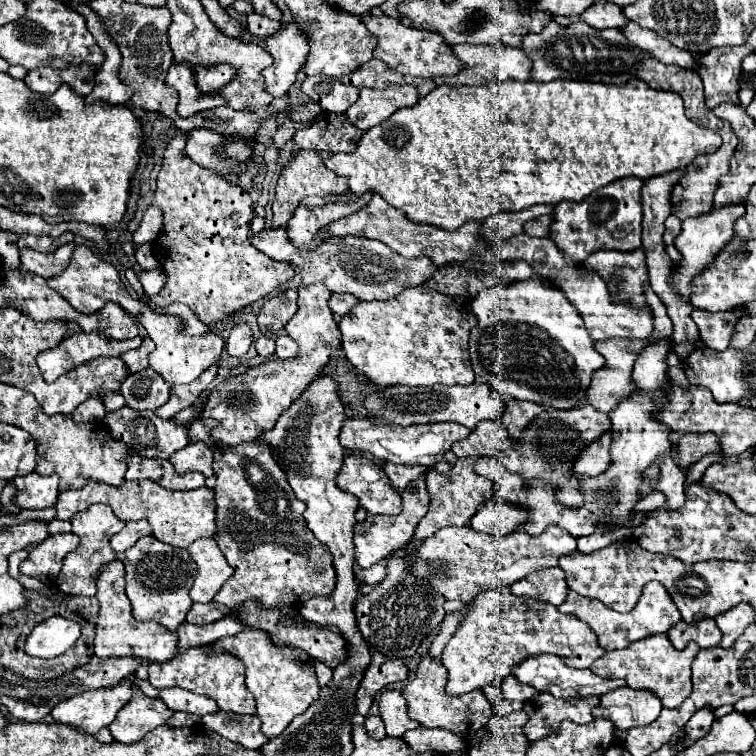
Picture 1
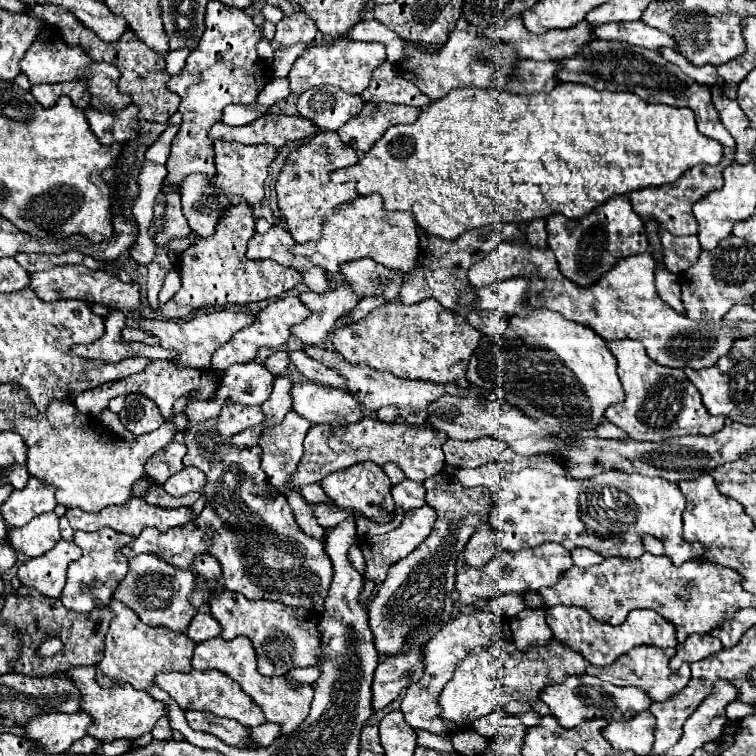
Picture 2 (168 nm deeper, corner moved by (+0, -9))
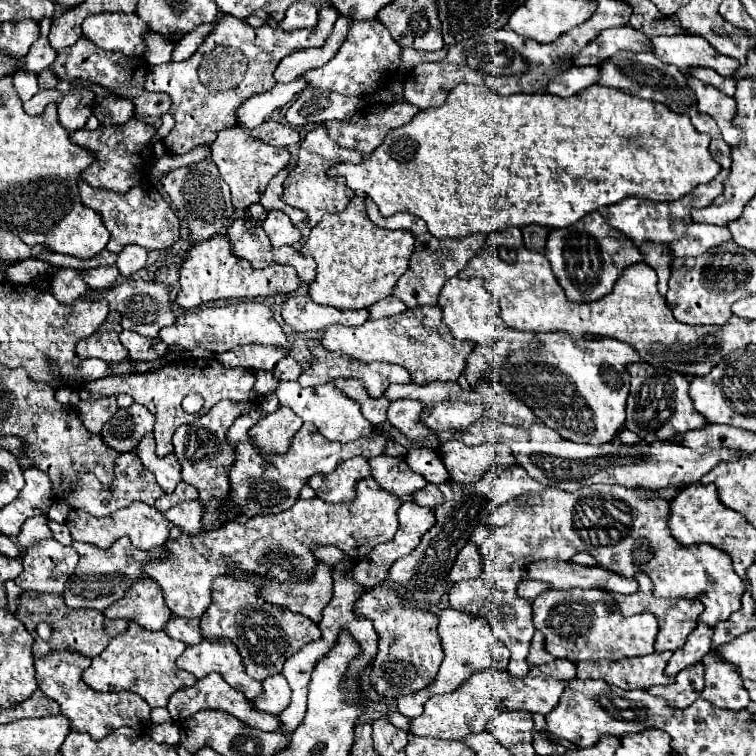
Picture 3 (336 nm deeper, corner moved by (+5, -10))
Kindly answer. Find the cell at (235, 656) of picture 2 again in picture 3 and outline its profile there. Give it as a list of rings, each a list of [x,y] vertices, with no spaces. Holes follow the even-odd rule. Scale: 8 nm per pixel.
[[[204,638],[200,644],[188,646],[186,652],[176,660],[176,664],[196,678],[218,672],[234,690],[244,692],[244,696],[250,700],[254,700],[254,696],[262,696],[262,682],[246,674],[242,656],[234,648],[234,644],[230,644],[230,640]]]

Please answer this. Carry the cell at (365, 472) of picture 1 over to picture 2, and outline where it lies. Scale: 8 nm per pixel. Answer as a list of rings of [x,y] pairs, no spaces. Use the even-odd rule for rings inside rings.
[[[363,461],[357,465],[351,465],[343,471],[331,473],[327,475],[321,483],[323,491],[327,493],[327,497],[343,509],[353,509],[363,513],[367,519],[375,521],[375,523],[389,523],[389,519],[379,519],[379,503],[383,503],[383,507],[387,507],[387,511],[395,511],[395,501],[391,497],[391,481],[389,477],[383,473],[383,469],[371,461]]]

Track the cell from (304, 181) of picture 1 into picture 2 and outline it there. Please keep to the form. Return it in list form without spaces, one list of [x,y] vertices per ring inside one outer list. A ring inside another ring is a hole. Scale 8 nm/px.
[[[317,131],[307,143],[289,153],[289,159],[281,169],[275,189],[281,219],[287,223],[287,229],[297,243],[319,239],[329,211],[357,197],[357,189],[353,185],[333,185],[329,179],[331,171],[355,165],[357,161],[357,153],[351,147],[343,145],[335,131]]]

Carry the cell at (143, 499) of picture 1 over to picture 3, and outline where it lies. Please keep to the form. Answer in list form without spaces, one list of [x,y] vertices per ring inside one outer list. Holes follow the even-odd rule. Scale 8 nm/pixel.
[[[134,502],[128,508],[118,510],[110,518],[94,518],[90,514],[76,514],[76,516],[72,516],[72,510],[70,510],[70,514],[66,518],[66,526],[72,532],[74,540],[90,542],[94,546],[98,544],[98,548],[108,548],[120,536],[128,536],[136,548],[150,550],[150,548],[162,546],[166,542],[166,538],[170,536],[170,530],[172,530],[174,524],[170,524],[154,506],[148,506],[148,504],[142,504],[142,502]]]

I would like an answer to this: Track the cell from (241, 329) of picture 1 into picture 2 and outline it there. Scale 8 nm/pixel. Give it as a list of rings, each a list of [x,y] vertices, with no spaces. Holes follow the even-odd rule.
[[[285,297],[285,299],[277,299],[275,303],[267,305],[263,311],[257,313],[257,321],[251,327],[245,327],[243,331],[235,333],[233,339],[229,343],[225,343],[223,347],[219,347],[213,355],[211,355],[211,367],[219,369],[219,371],[227,371],[227,367],[231,367],[233,363],[247,363],[253,361],[259,347],[281,347],[283,343],[287,343],[287,339],[291,337],[291,327],[305,321],[309,317],[309,309],[299,301],[299,297]]]

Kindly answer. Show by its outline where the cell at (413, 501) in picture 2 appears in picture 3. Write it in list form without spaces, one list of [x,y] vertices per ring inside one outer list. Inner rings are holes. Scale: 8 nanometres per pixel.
[[[426,484],[422,490],[414,492],[412,496],[414,496],[414,504],[418,504],[418,506],[434,508],[436,504],[442,502],[442,494],[440,494],[440,490],[434,484]]]

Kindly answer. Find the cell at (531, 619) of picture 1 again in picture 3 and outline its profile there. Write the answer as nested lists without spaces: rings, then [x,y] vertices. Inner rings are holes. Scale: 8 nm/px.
[[[554,660],[550,664],[532,666],[522,680],[510,680],[508,672],[482,670],[462,682],[458,690],[444,696],[432,696],[424,704],[424,714],[414,718],[410,728],[416,736],[434,736],[434,738],[464,738],[472,732],[486,730],[490,718],[506,710],[528,710],[548,714],[560,700],[566,684],[576,678],[576,664],[570,660]]]

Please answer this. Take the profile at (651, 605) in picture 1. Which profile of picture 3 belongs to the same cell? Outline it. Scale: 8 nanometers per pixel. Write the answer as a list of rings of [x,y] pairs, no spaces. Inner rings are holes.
[[[546,590],[538,598],[532,600],[532,612],[534,612],[534,626],[546,636],[546,648],[556,658],[568,658],[572,662],[580,660],[620,660],[620,658],[632,658],[632,656],[646,656],[654,652],[654,640],[658,634],[658,622],[652,614],[634,614],[630,618],[622,618],[618,610],[608,606],[606,598],[610,598],[602,590]]]

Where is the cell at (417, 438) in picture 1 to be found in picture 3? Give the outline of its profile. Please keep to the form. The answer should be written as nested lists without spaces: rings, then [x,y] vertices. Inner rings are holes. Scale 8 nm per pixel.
[[[254,410],[252,414],[240,416],[228,430],[228,440],[236,448],[236,462],[230,470],[230,488],[232,488],[230,490],[230,498],[232,498],[230,504],[240,508],[242,514],[248,518],[258,516],[258,514],[278,514],[278,512],[290,508],[296,502],[300,488],[308,482],[310,476],[334,472],[334,468],[338,468],[340,462],[354,458],[354,456],[362,456],[366,460],[382,456],[388,442],[390,440],[394,442],[394,438],[388,432],[384,432],[382,428],[376,428],[372,432],[372,436],[362,436],[358,440],[340,444],[340,442],[330,442],[328,438],[324,438],[314,424],[304,424],[298,430],[298,434],[294,436],[292,446],[284,456],[262,458],[254,448],[250,448],[252,444],[248,440],[248,428],[252,424],[256,424],[256,420],[262,416],[264,416],[264,412]]]

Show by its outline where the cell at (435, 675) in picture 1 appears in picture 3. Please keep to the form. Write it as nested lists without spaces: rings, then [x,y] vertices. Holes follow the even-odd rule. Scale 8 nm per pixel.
[[[446,608],[440,614],[438,636],[442,640],[444,660],[440,664],[438,674],[434,676],[434,682],[420,692],[412,692],[412,694],[406,694],[406,696],[398,698],[398,710],[408,718],[418,718],[422,714],[424,702],[430,696],[454,692],[460,686],[460,676],[472,676],[474,672],[486,670],[486,668],[506,670],[506,666],[508,666],[510,650],[498,640],[498,636],[494,636],[494,630],[490,628],[490,622],[482,616],[474,616],[474,614],[468,614],[468,612],[458,612],[458,610]]]

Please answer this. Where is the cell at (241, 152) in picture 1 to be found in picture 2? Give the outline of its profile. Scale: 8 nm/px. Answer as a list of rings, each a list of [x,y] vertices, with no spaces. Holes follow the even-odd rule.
[[[217,141],[215,143],[215,167],[217,167],[217,177],[215,181],[219,183],[219,187],[223,187],[227,191],[227,195],[231,195],[233,203],[249,203],[255,205],[263,199],[265,191],[263,191],[263,183],[267,177],[267,169],[269,163],[277,157],[277,149],[269,143],[259,143],[259,145],[241,145],[235,141]]]

